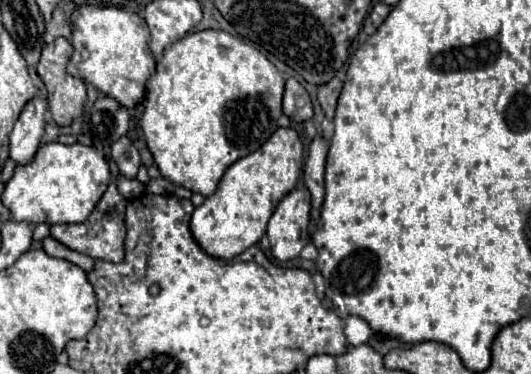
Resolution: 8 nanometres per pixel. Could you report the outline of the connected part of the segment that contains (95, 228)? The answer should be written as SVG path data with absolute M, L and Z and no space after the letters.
M111 181L107 191L103 193L101 201L89 215L85 223L71 223L71 225L51 225L51 237L63 243L65 247L79 251L83 255L89 255L93 259L103 259L103 261L113 261L119 263L125 257L123 241L125 241L125 207L127 199L117 191L117 185Z

